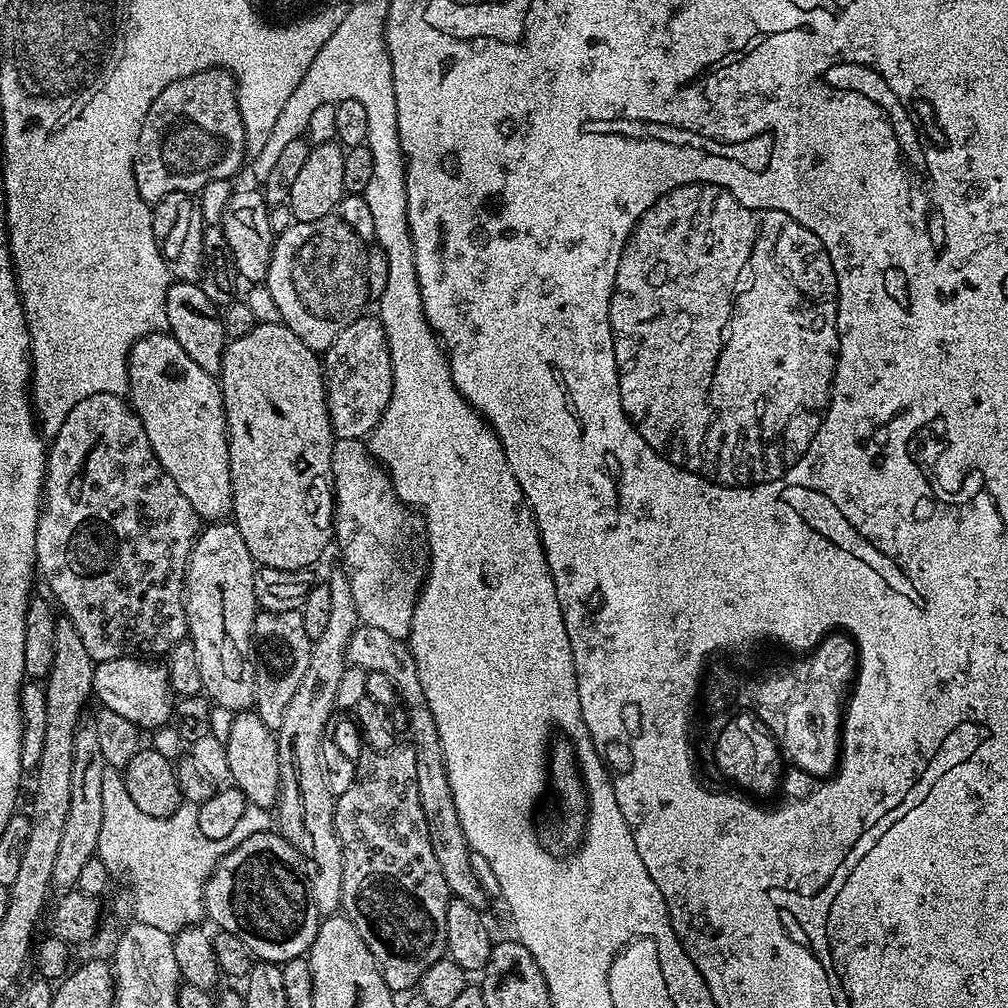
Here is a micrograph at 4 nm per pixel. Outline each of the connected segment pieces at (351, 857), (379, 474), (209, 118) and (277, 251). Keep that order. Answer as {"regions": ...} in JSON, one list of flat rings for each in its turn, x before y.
{"regions":[[[397,746,391,748,388,752,364,750,364,753,358,756,356,760,356,777,350,786,350,790,346,790,346,794,336,797,334,826,336,827,336,836,342,846,342,898,340,902,343,915,347,916,348,921,355,926,358,934,362,934,362,942,366,942,366,946,370,946,370,954,374,954,388,989,394,994,401,994,400,992,406,991,407,988,415,989,420,983,422,974,426,974,426,970,430,970,430,966,434,966,434,962,445,959,448,951,446,910,448,909,450,893,446,886,446,878,442,878,442,866,438,866,438,858,434,854,434,846,430,842,428,819,420,805,418,766,414,758,414,750,410,746,404,746,404,748,403,746]],[[336,440,332,445,330,470,334,540,344,547,343,567,348,574,360,622,407,641,429,562,421,517,400,503,387,472,364,440]],[[207,68,198,74,190,74,175,80,150,106,140,127,134,149,134,192,145,200,145,205,154,206,166,194,186,192,199,193,208,182,232,180,235,172,246,164,246,134,240,107,236,101,236,81,223,68]],[[336,214,318,218,318,222,297,220,275,237,266,283,285,326,310,350,323,354,362,315,364,303,369,303,366,241]]]}

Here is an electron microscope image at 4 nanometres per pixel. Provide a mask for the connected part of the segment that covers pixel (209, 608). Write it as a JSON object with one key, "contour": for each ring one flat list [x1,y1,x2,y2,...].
{"contour":[[212,522,197,535,188,559,188,572,184,575,184,609,188,615,187,639,192,641,194,654,198,654,198,670,202,670,203,695,207,696,213,705,221,704,234,713,251,709,256,702,256,660,254,659,254,633,252,630,258,611,258,605,254,598,254,573,256,573,256,569,257,565,253,561,250,550,246,550,246,542,242,542,242,534,238,534,235,523]]}

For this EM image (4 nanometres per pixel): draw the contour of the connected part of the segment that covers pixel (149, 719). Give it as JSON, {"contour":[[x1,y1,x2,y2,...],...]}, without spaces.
{"contour":[[135,655,124,656,97,663,94,670,92,691,95,699,100,699,103,707,114,710,114,714,122,714,122,718,134,722,141,730,155,730,172,719,174,693,168,680,168,670,163,663,155,664,154,661]]}

